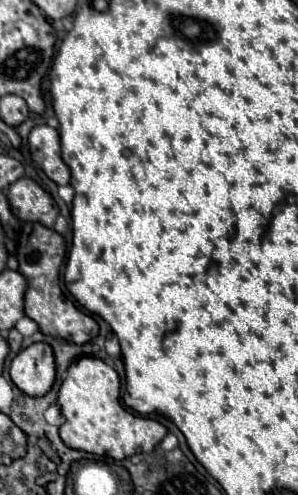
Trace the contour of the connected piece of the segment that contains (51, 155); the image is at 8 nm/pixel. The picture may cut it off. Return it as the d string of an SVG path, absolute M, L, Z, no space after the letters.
M47 124L35 126L29 134L29 152L41 164L45 174L57 184L69 184L71 172L61 158L59 132Z

